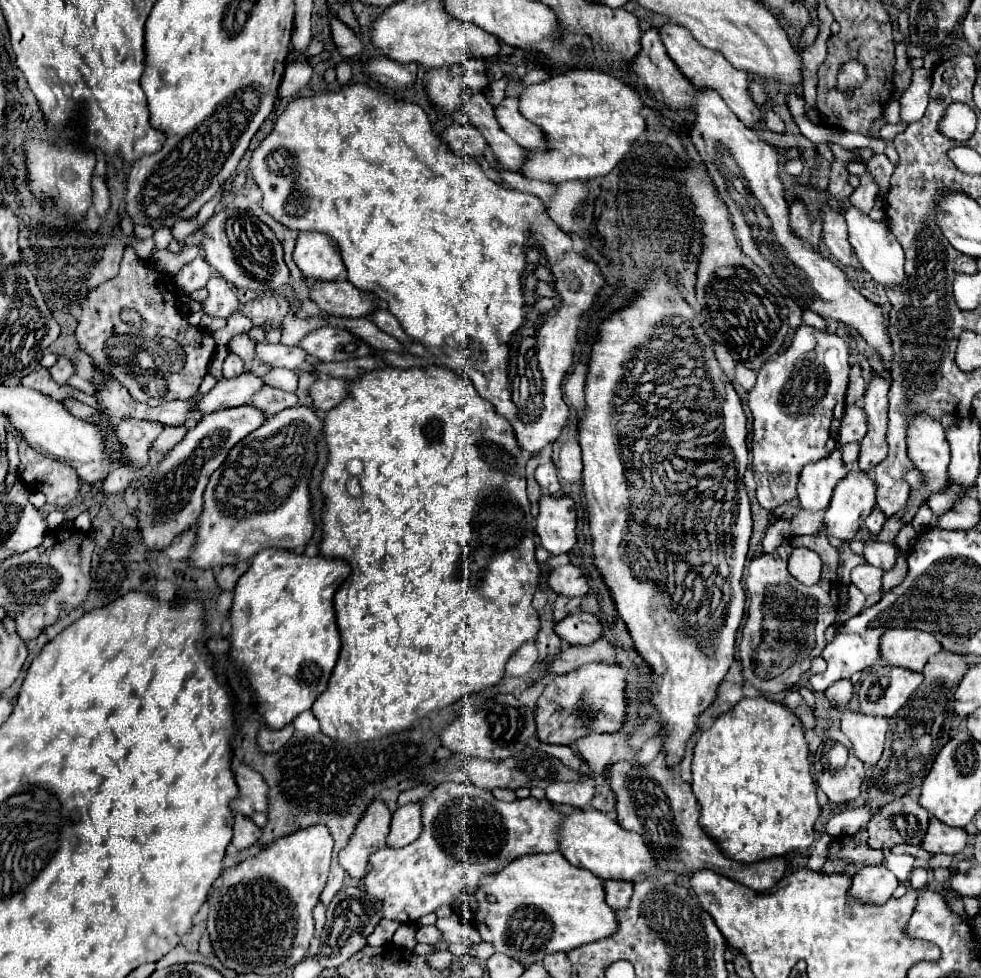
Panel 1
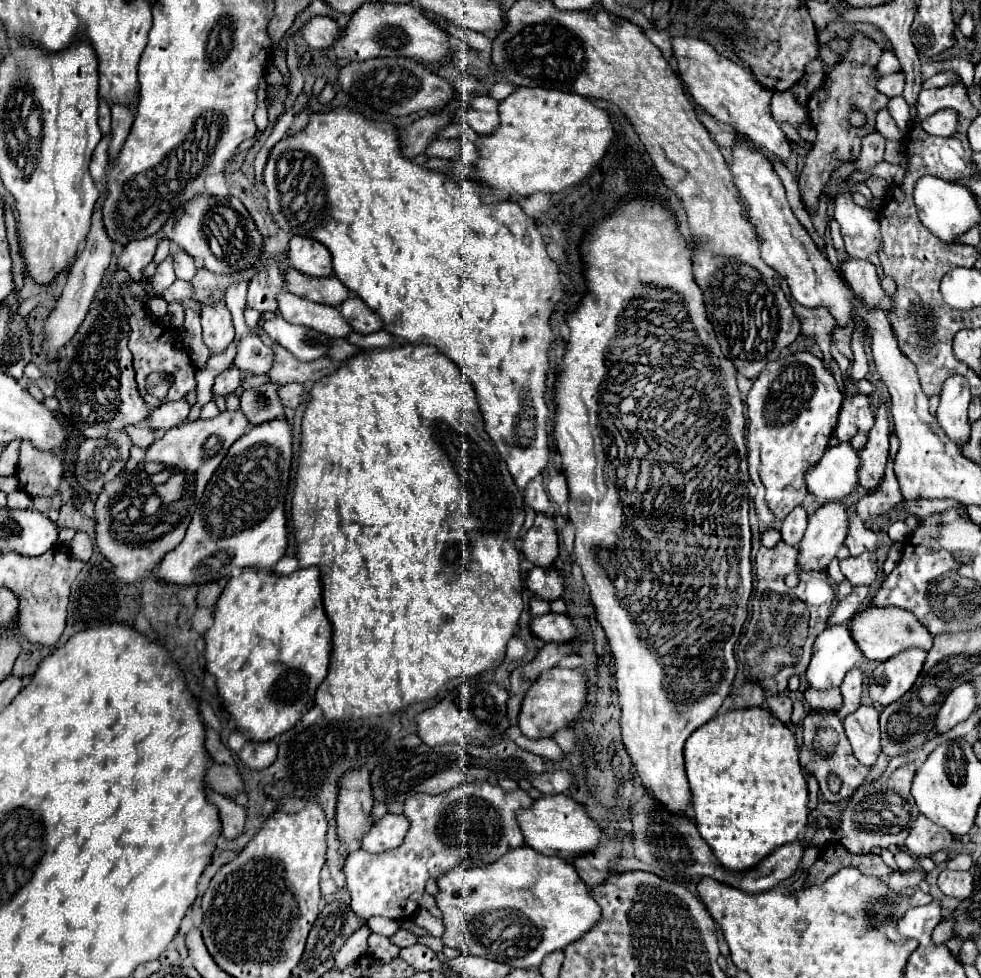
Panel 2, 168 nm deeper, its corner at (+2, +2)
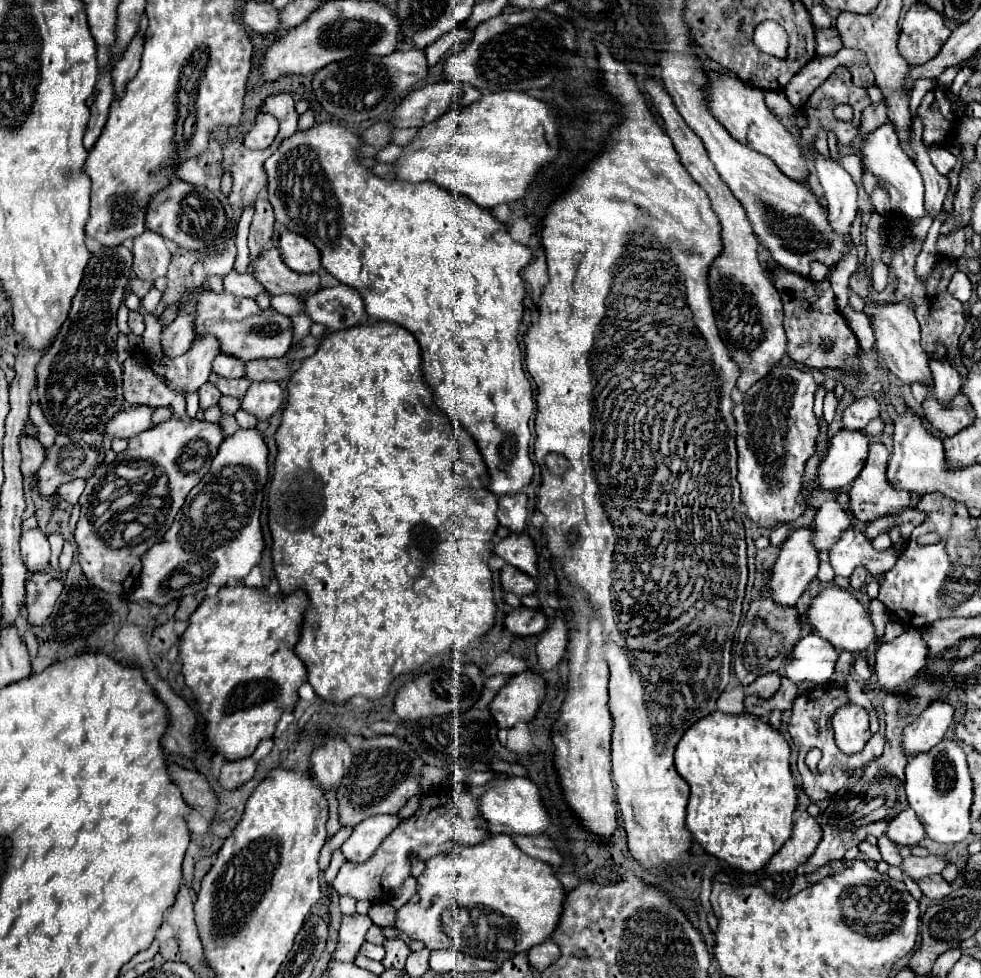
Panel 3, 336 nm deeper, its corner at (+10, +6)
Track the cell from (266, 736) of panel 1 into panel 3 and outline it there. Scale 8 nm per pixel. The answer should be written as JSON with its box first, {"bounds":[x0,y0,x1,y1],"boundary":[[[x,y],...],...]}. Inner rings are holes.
{"bounds":[220,757,256,789],"boundary":[[[254,757],[236,759],[236,761],[224,761],[222,771],[220,771],[220,783],[226,789],[234,789],[234,787],[246,783],[248,779],[252,779],[254,771],[256,771]]]}

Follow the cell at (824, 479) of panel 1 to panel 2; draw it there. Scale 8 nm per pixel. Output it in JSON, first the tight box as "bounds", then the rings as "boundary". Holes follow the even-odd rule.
{"bounds":[808,443,860,501],"boundary":[[[850,443],[826,449],[822,459],[808,469],[808,493],[824,501],[838,501],[858,485],[860,455]]]}

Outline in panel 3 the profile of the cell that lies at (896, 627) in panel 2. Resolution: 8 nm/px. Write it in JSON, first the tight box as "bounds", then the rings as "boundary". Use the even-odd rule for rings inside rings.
{"bounds":[808,587,878,655],"boundary":[[[828,587],[812,599],[810,609],[808,609],[808,621],[812,623],[818,635],[828,639],[840,651],[850,651],[854,655],[860,655],[872,643],[878,643],[878,635],[874,631],[874,623],[868,609],[852,593],[840,587]]]}

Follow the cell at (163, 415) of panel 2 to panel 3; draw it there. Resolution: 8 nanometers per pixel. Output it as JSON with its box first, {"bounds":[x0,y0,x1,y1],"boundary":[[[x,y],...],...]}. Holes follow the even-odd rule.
{"bounds":[104,405,154,437],"boundary":[[[126,405],[120,413],[114,415],[112,421],[108,421],[104,435],[112,435],[112,437],[136,437],[142,431],[146,431],[148,427],[152,427],[152,413],[154,407],[136,407],[136,405]]]}

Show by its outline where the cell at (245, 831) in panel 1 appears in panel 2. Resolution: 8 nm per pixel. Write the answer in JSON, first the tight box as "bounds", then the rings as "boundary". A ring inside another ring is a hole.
{"bounds":[206,789,246,839],"boundary":[[[208,789],[206,793],[208,801],[218,807],[220,821],[222,821],[222,835],[226,839],[236,839],[244,831],[244,821],[246,821],[246,809],[236,805],[232,799]]]}

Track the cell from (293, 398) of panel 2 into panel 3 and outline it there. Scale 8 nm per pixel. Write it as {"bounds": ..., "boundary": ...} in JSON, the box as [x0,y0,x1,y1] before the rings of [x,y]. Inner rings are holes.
{"bounds":[242,381,282,419],"boundary":[[[276,381],[252,383],[246,397],[242,399],[242,409],[256,415],[258,419],[268,419],[282,405],[282,389]]]}

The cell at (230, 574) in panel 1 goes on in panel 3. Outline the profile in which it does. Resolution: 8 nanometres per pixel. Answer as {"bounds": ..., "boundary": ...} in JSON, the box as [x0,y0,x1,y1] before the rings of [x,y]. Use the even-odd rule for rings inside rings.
{"bounds":[176,595,198,619],"boundary":[[[194,595],[184,597],[184,599],[180,601],[180,605],[178,605],[176,619],[188,619],[188,617],[190,617],[190,615],[196,611],[196,607],[198,607],[198,599],[196,599]]]}

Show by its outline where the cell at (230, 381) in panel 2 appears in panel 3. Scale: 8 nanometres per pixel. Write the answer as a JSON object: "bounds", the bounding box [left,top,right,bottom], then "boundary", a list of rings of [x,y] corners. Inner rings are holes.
{"bounds":[198,383,222,409],"boundary":[[[204,383],[204,387],[200,387],[198,395],[200,395],[200,407],[202,409],[208,409],[208,407],[216,405],[218,399],[222,397],[222,393],[218,391],[218,387],[214,383]]]}

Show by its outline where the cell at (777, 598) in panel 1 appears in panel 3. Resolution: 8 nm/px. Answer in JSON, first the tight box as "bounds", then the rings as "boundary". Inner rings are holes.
{"bounds":[734,591,804,685],"boundary":[[[762,591],[762,595],[750,603],[746,615],[742,617],[738,643],[734,645],[734,671],[740,683],[748,685],[758,675],[780,671],[788,659],[792,659],[792,651],[800,641],[802,627],[804,623],[796,607],[776,607],[772,603],[772,591]]]}

